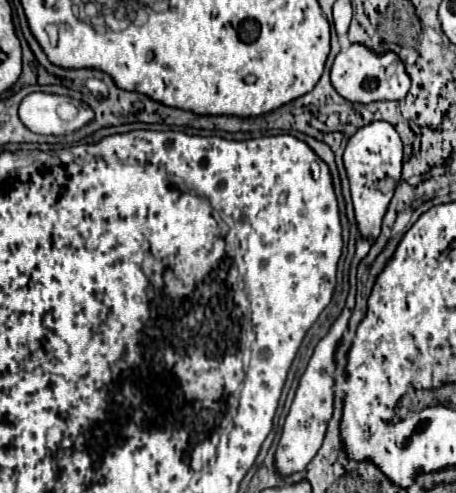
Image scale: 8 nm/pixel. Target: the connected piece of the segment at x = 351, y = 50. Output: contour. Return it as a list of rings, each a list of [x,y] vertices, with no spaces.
[[[350,45],[342,49],[332,65],[330,81],[334,89],[348,101],[372,103],[372,101],[402,101],[410,91],[410,77],[404,71],[402,61],[394,53],[376,55],[364,45]]]

